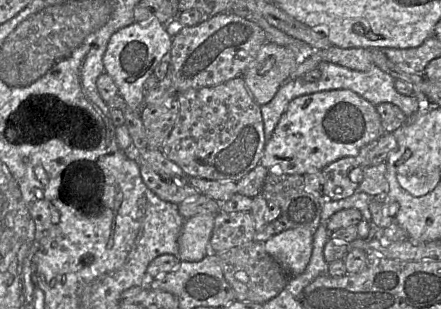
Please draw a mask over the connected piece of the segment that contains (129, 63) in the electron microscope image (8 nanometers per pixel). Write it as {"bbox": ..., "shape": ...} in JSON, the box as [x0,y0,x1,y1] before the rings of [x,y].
{"bbox":[103,20,172,111],"shape":[[[159,20],[133,22],[116,31],[109,39],[103,56],[104,72],[118,87],[119,95],[132,110],[141,111],[144,106],[143,83],[170,52],[172,39],[166,26]]]}

